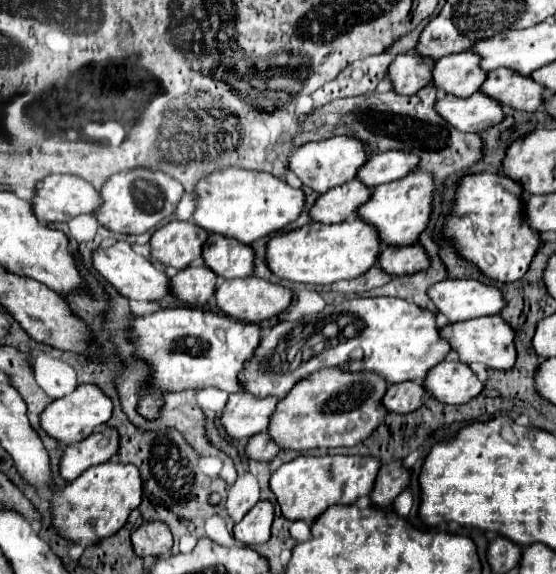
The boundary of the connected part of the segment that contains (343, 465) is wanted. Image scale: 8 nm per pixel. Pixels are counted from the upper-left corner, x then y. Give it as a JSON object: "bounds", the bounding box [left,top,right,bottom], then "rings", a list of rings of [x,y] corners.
{"bounds":[270,455,382,523],"rings":[[[300,455],[290,463],[284,463],[278,471],[272,473],[270,489],[274,491],[282,515],[286,519],[302,519],[306,523],[314,523],[330,505],[348,505],[358,497],[370,495],[374,487],[374,479],[382,467],[378,457],[362,457],[362,455]]]}

